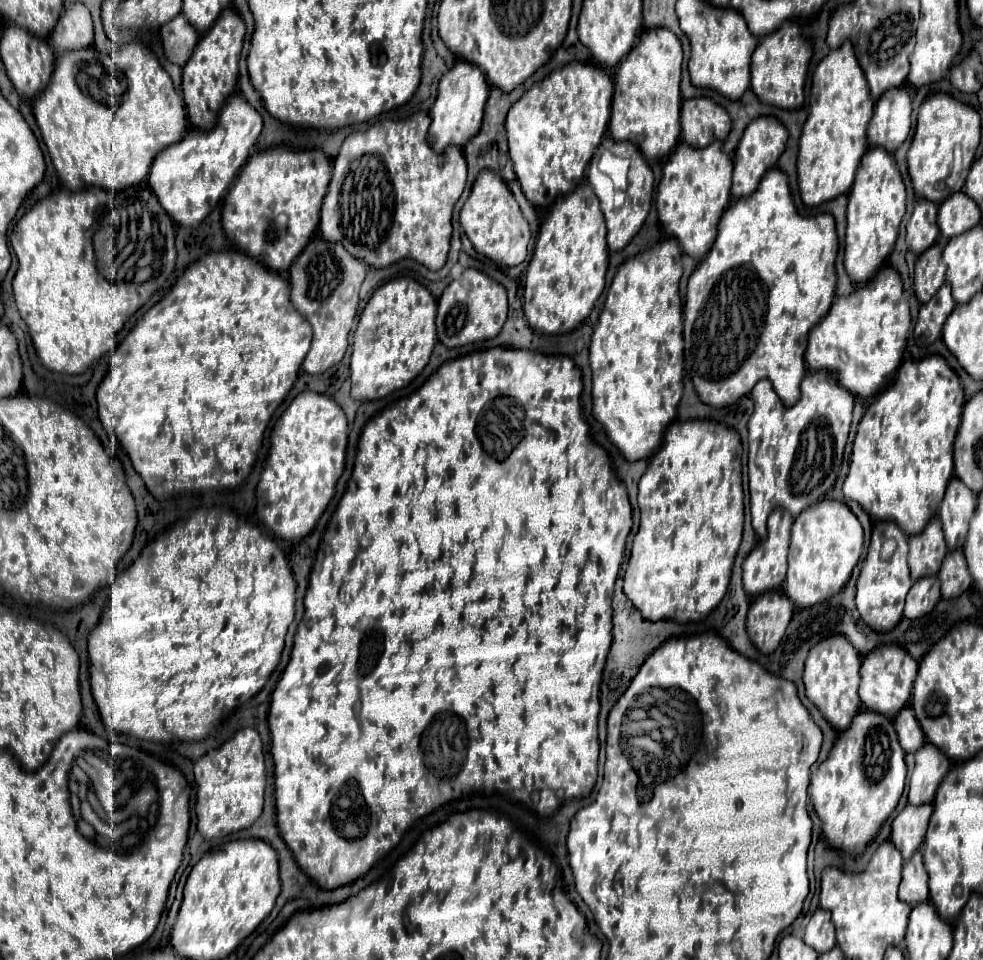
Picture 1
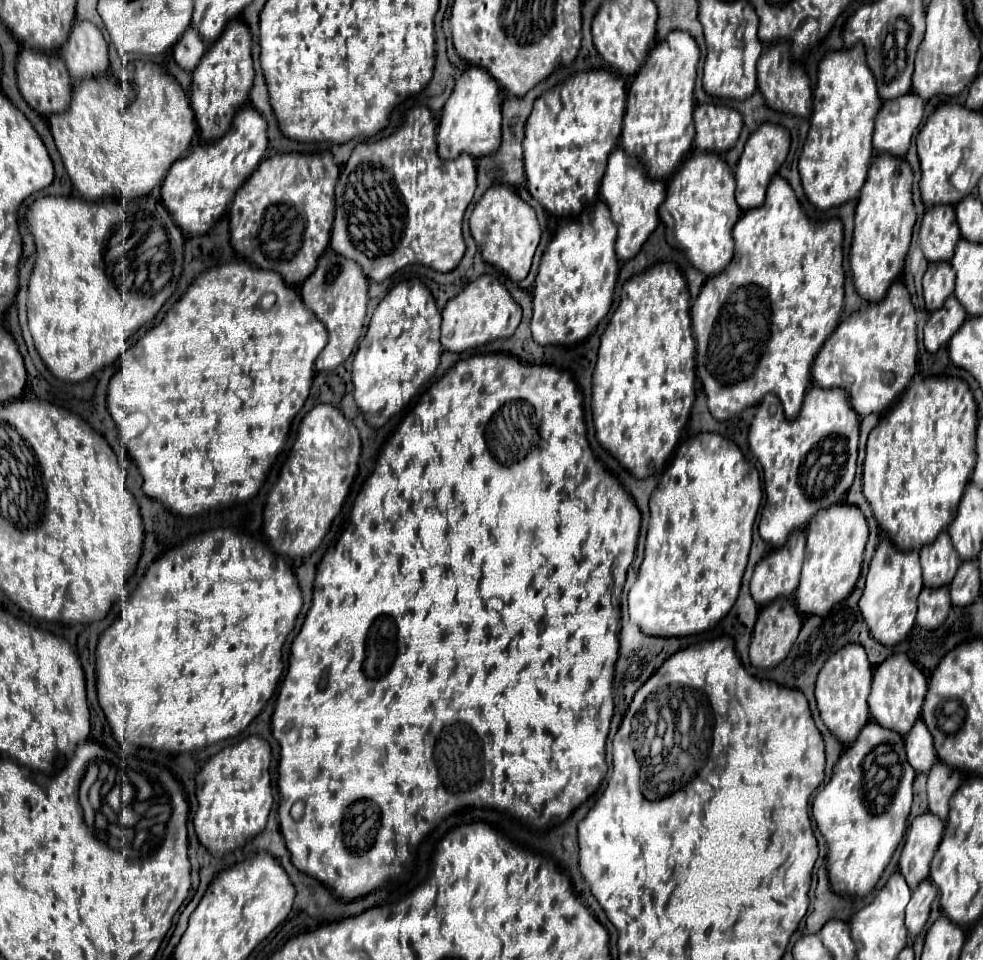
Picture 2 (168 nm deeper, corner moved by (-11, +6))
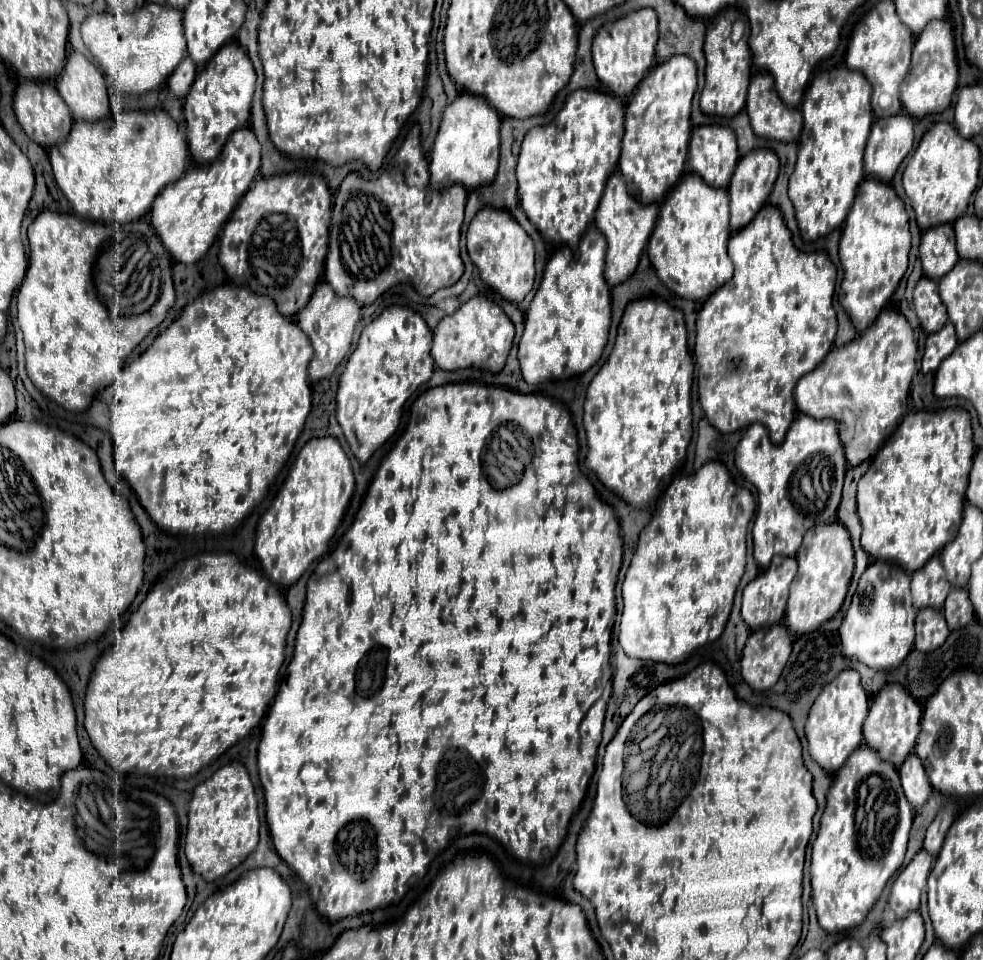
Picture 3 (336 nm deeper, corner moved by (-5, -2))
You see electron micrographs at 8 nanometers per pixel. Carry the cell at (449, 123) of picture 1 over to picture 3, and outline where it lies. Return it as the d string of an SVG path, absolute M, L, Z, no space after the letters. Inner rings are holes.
M461 92L443 112L443 120L441 120L441 128L437 132L433 150L431 150L431 184L433 188L441 190L445 186L451 186L455 182L461 182L465 188L475 188L479 184L491 182L495 178L497 166L499 166L499 124L501 124L501 116L497 114L497 110L493 110L491 106L487 106L487 102L483 98L477 98L473 94Z

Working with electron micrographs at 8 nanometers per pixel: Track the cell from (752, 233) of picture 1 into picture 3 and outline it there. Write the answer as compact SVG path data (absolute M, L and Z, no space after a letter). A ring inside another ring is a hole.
M765 204L753 222L731 236L729 256L735 266L733 278L715 290L697 314L693 356L699 366L699 402L715 430L735 432L753 422L761 422L769 430L773 442L779 444L795 418L793 390L797 380L811 372L835 342L837 316L833 308L833 292L837 270L827 252L807 254L795 248L783 212L773 204Z

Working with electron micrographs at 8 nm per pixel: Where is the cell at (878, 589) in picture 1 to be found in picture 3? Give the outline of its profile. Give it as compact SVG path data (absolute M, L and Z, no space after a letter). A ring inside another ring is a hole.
M875 560L869 564L869 570L865 570L865 574L859 578L857 594L853 596L851 608L847 610L847 616L839 630L845 656L857 658L859 662L873 670L891 670L903 662L903 658L913 648L915 640L913 622L917 614L911 602L909 582L911 576L891 562ZM869 586L871 586L871 594L867 596L869 606L865 606L865 592ZM897 620L901 624L895 624Z

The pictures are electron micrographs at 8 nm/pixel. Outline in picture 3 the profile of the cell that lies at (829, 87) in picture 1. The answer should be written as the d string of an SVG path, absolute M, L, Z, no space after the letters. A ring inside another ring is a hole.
M835 66L811 80L801 102L801 112L805 124L799 138L797 164L789 178L789 198L795 206L803 240L817 240L845 222L855 190L865 176L863 150L873 124L869 82L847 66Z

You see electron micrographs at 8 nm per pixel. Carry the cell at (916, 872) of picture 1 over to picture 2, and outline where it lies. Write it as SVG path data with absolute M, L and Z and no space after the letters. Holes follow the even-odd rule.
M931 880L921 882L913 890L911 902L907 904L907 914L905 914L905 926L907 926L909 944L913 944L913 940L923 930L923 926L925 926L925 922L929 918L929 910L931 910L933 898L935 898L935 886L933 886Z

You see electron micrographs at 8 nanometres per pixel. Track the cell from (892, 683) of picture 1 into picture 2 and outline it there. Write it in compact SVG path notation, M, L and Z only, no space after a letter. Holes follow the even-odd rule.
M895 654L887 658L887 662L877 666L873 674L873 688L869 694L871 722L889 728L901 736L907 736L913 724L921 718L921 706L925 694L927 694L927 678L905 654L901 656Z

